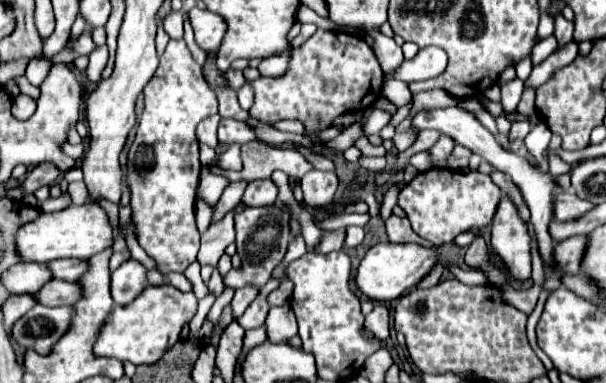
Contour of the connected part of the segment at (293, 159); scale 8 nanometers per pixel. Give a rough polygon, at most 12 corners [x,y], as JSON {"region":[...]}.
{"region":[[244,143],[242,171],[230,181],[268,179],[280,169],[302,179],[314,167],[296,149]]}

